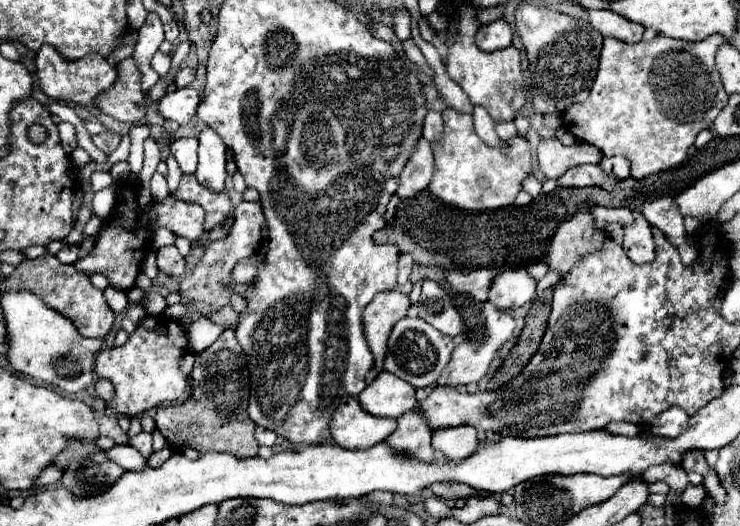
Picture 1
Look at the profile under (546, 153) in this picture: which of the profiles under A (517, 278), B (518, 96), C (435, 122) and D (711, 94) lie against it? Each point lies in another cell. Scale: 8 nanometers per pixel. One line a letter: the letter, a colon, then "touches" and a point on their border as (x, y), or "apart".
A: apart
B: apart
C: apart
D: touches (591, 145)

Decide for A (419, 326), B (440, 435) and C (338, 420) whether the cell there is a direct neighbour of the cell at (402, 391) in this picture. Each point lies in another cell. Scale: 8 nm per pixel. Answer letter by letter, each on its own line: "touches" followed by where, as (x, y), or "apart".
A: touches (400, 377)
B: apart
C: touches (372, 413)

